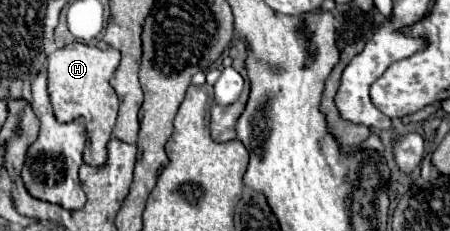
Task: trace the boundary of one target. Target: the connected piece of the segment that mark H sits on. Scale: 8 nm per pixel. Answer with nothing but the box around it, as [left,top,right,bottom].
[47,43,119,165]

